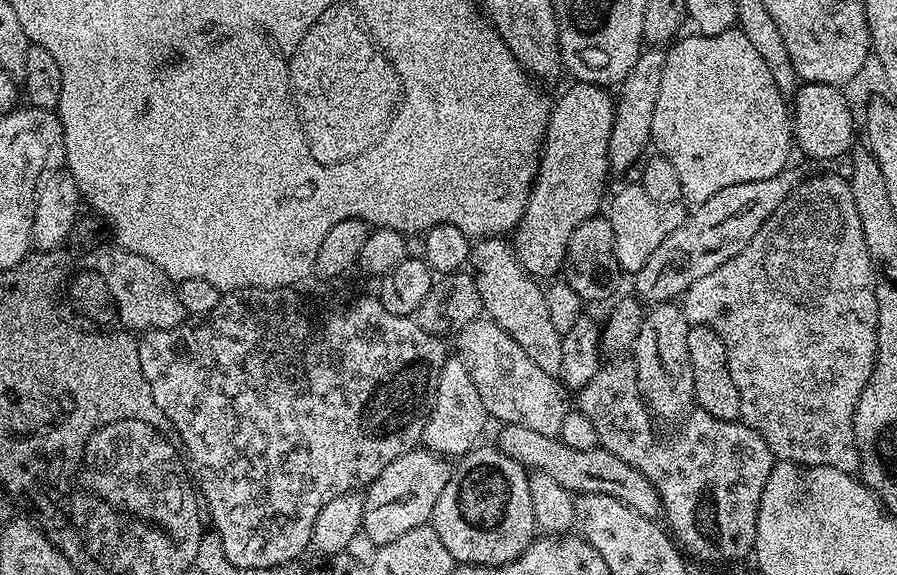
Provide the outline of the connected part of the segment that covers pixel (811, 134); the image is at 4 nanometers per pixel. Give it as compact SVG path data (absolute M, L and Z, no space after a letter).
M801 83L796 95L790 100L790 127L792 138L797 149L801 148L812 160L836 160L839 156L847 157L853 147L852 135L857 135L858 124L852 121L852 108L843 96L841 89L834 84Z

